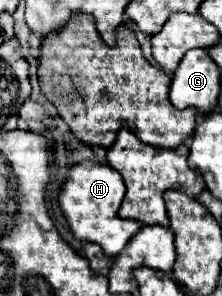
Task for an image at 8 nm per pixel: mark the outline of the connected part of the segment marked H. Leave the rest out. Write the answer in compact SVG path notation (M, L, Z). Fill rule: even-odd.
M84 161L70 169L68 179L60 193L60 207L64 217L70 223L70 229L78 241L90 241L102 247L102 251L110 257L116 257L128 241L140 231L140 223L134 219L120 219L118 209L124 197L122 175L114 171L110 165L102 165L96 161Z

